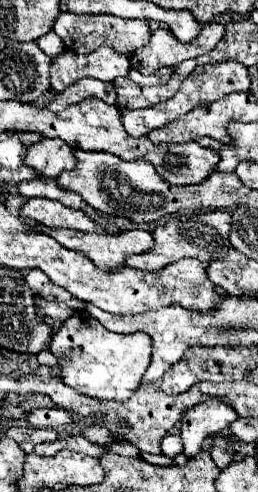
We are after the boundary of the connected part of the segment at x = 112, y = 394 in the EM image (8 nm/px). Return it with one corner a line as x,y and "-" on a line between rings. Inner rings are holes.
74,312
68,320
64,320
48,348
58,358
64,384
76,388
84,396
100,400
128,400
138,390
152,354
148,334
110,332
84,312

